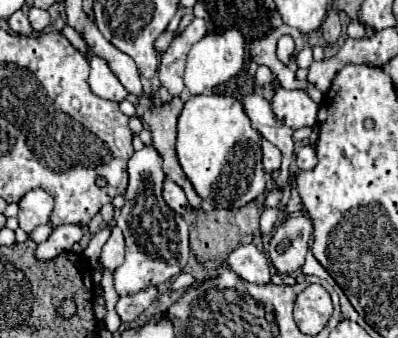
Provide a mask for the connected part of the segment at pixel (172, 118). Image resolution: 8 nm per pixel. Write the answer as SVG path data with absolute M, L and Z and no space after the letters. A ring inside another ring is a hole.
M176 96L162 106L152 106L144 112L142 120L152 130L152 144L158 150L158 154L164 158L164 172L168 178L172 178L188 196L188 202L198 208L202 200L192 190L192 184L188 182L186 174L180 170L180 162L176 158L176 120L180 116L184 102Z

